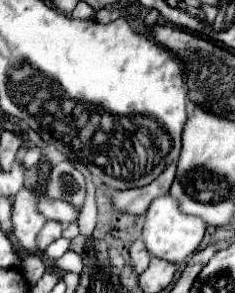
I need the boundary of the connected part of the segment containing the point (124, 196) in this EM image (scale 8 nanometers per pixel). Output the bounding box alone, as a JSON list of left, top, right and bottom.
[113,164,175,216]

